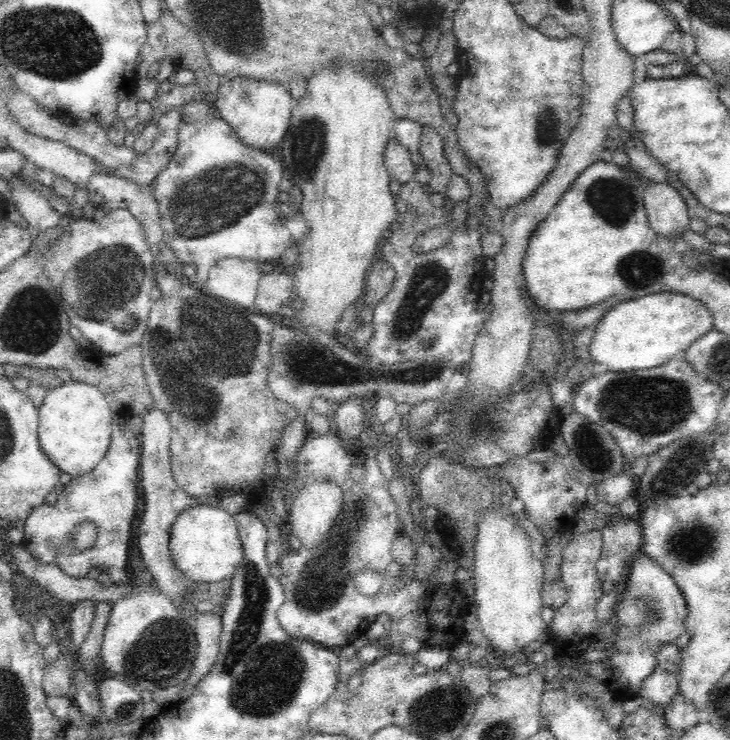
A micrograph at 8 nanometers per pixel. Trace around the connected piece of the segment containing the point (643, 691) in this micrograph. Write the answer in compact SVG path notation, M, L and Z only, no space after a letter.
M657 669L642 682L638 696L641 696L644 701L650 700L656 709L661 710L676 698L678 687L679 677L676 674Z

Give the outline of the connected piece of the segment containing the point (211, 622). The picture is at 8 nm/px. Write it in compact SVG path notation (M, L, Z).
M202 614L194 618L194 633L197 652L192 672L183 684L183 695L190 696L196 684L212 671L217 662L222 633L221 617L216 614Z

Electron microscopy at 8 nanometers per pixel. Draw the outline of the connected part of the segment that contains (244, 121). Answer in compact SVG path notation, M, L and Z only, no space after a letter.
M230 78L221 82L213 109L244 144L266 150L276 148L285 138L298 104L284 84L253 78Z

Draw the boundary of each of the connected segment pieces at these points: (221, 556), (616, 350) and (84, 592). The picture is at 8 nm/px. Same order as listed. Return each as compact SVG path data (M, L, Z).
M199 501L196 506L182 510L170 530L169 551L176 568L198 583L214 583L232 578L242 562L244 549L233 514L220 506Z
M678 292L648 294L646 298L620 302L614 308L607 310L606 314L596 325L589 347L589 353L594 362L606 364L608 370L612 370L612 372L656 368L656 366L668 362L672 357L682 356L694 341L697 341L698 338L709 333L712 329L713 318L711 312L702 302L695 298Z
M21 543L10 544L10 554L14 556L14 562L18 566L18 570L22 570L19 574L19 579L24 581L32 580L32 583L40 585L44 589L48 589L51 594L54 594L56 598L59 598L66 603L76 604L80 600L92 600L96 603L110 603L114 605L117 601L123 600L124 598L129 598L132 594L135 594L135 588L127 582L125 584L114 583L107 588L100 583L97 579L92 579L89 577L84 578L74 578L68 576L65 572L62 572L56 564L44 564L32 557L32 553L28 552L28 549Z

